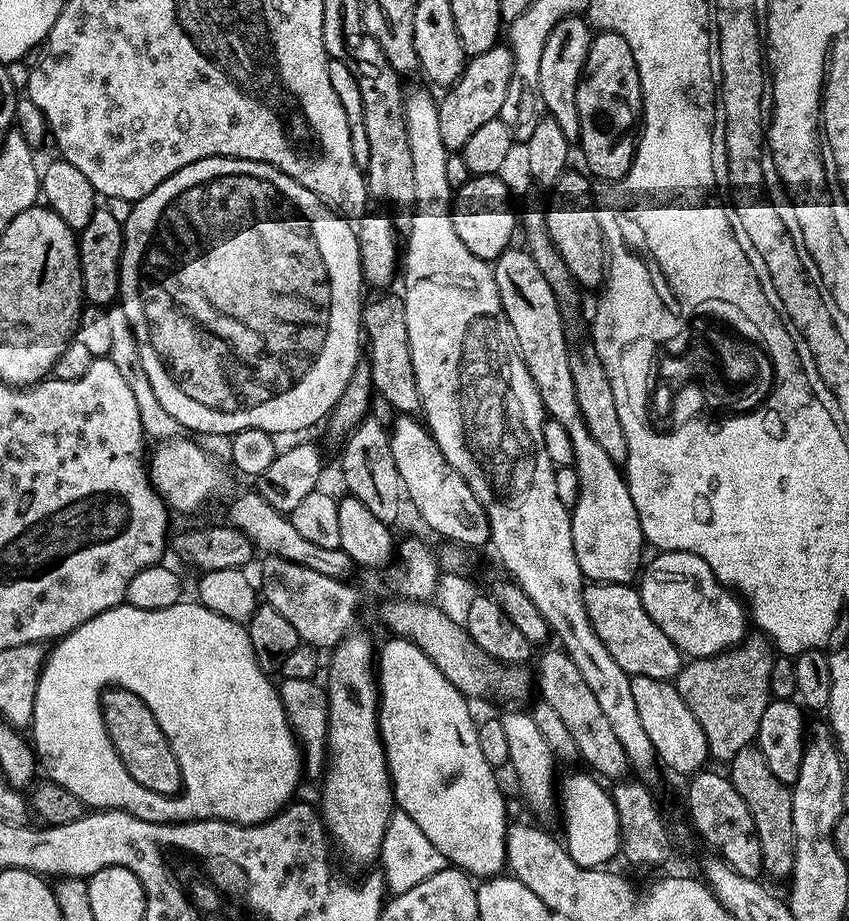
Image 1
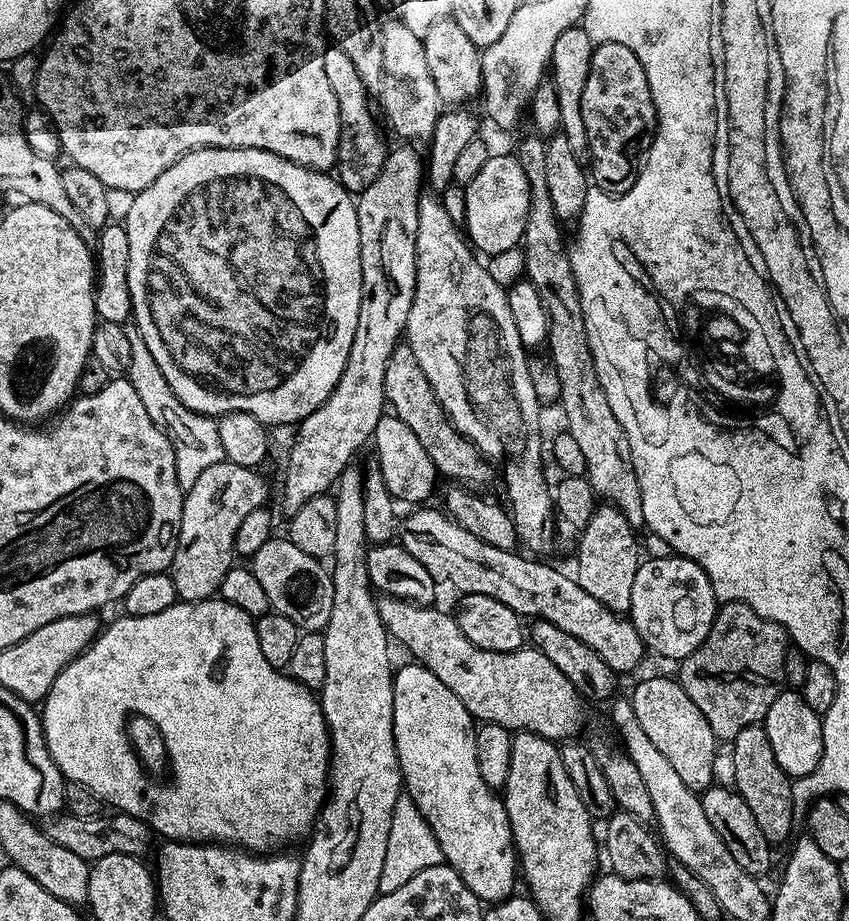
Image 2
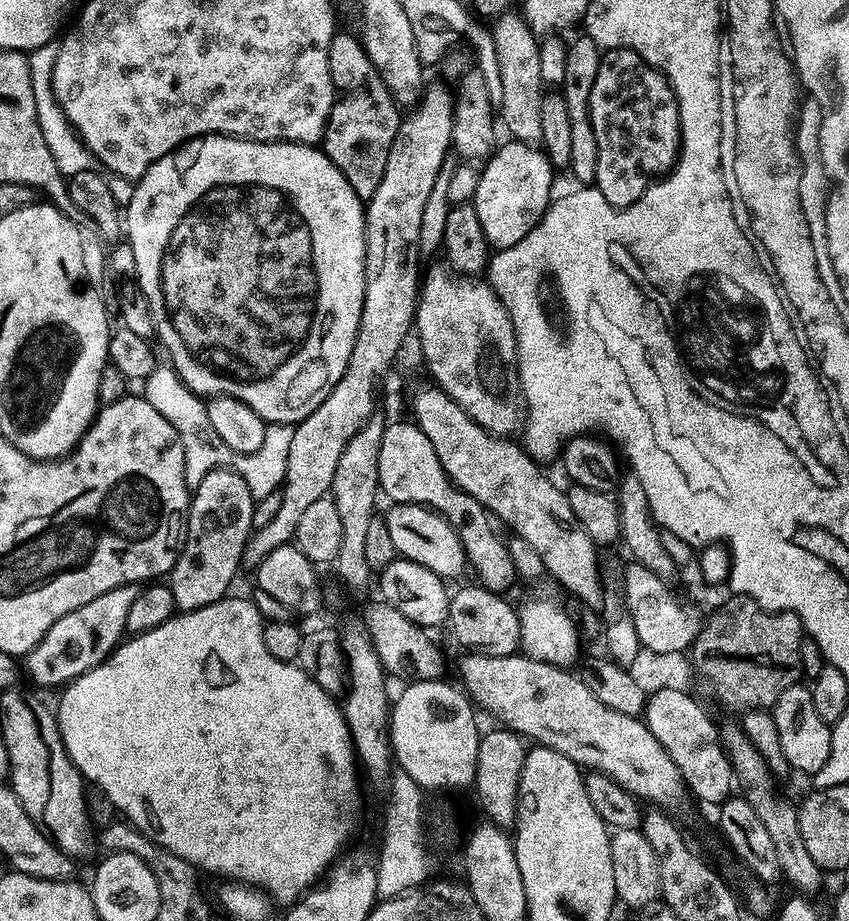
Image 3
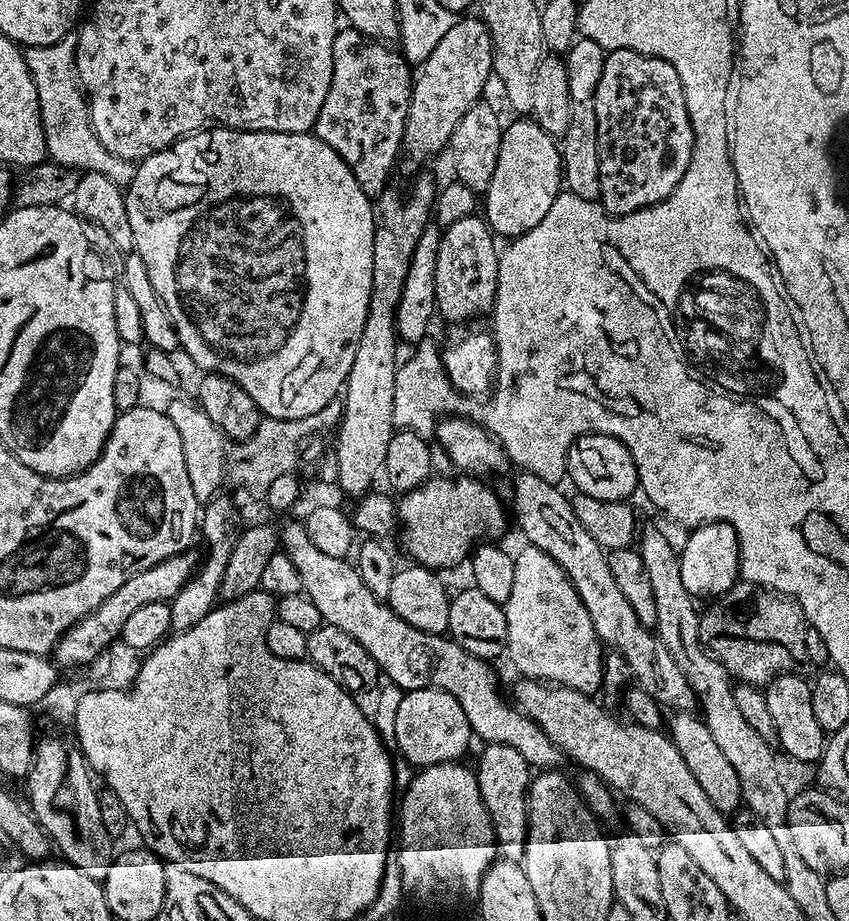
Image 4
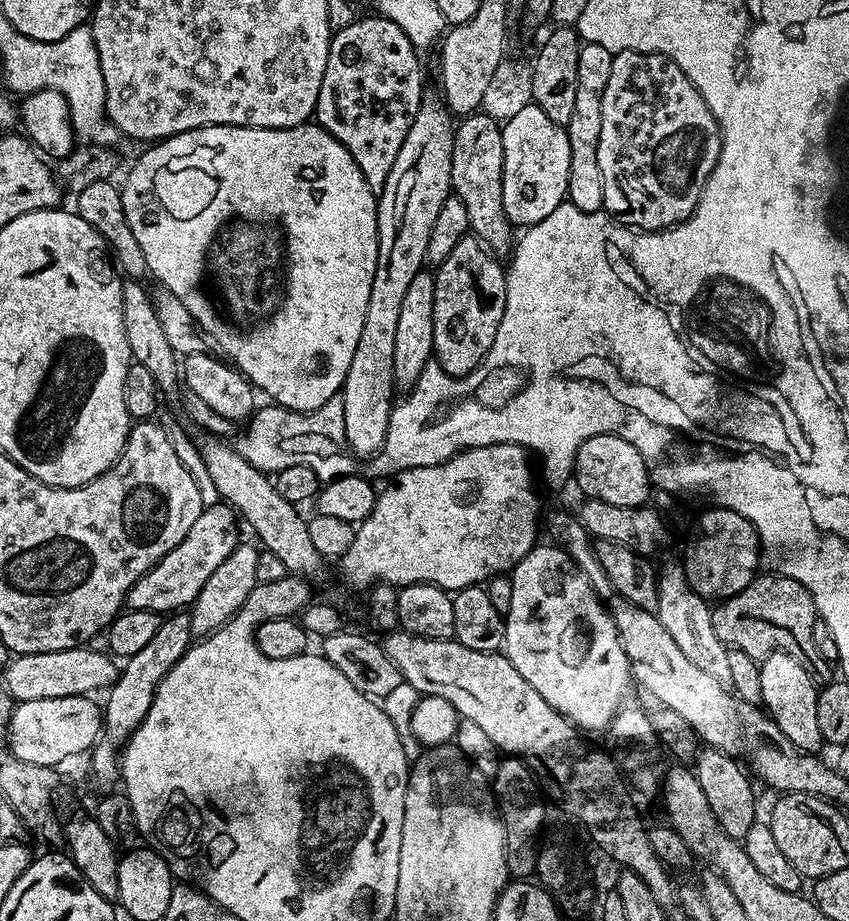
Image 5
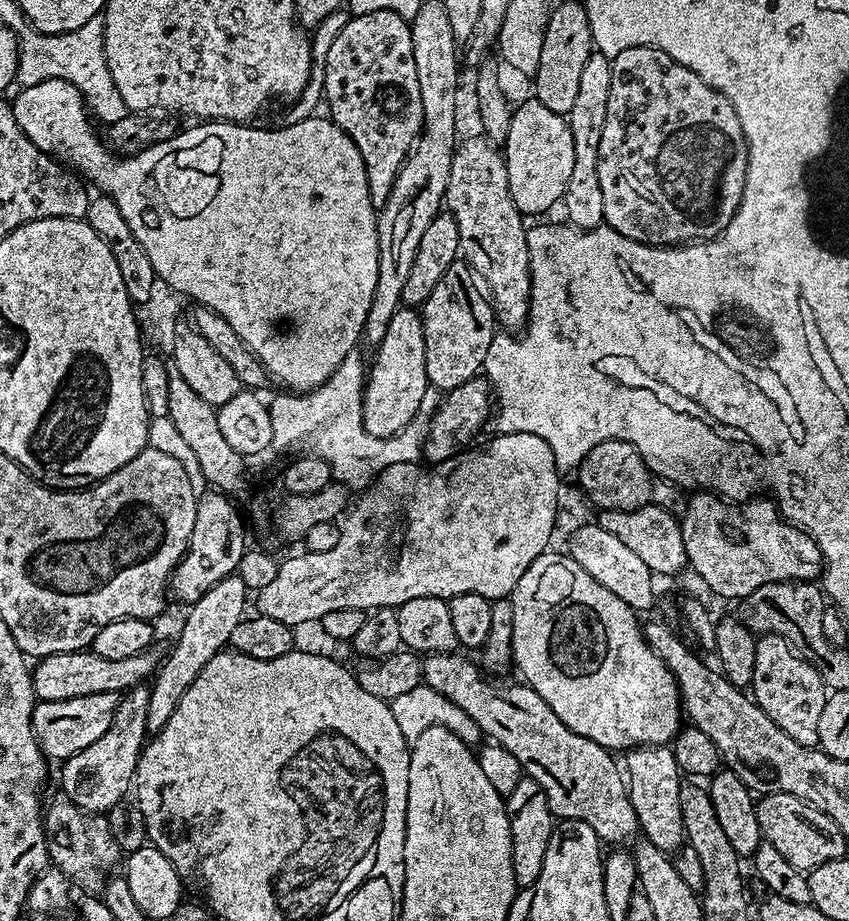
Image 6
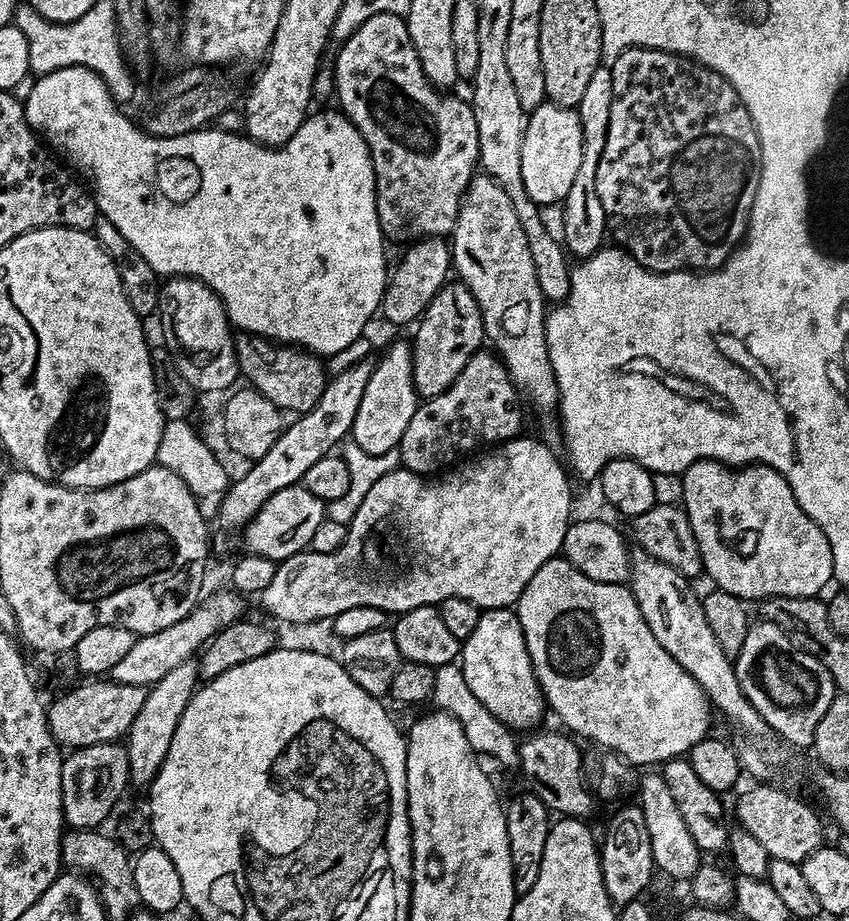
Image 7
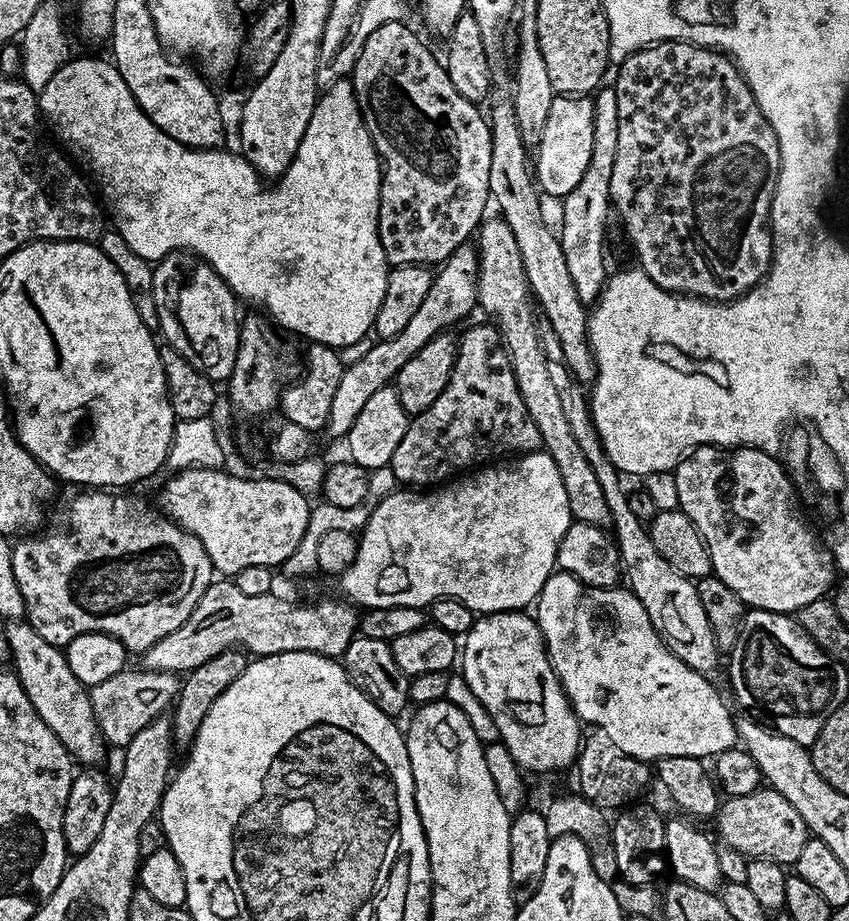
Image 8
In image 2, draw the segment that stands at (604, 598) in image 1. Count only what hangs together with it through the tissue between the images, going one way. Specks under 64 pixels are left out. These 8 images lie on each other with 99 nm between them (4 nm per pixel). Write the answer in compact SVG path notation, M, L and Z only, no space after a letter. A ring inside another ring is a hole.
M417 507L417 512L410 513L405 520L403 517L398 540L406 551L422 562L422 566L426 566L426 570L430 570L437 585L449 584L460 594L486 594L490 598L498 598L498 602L510 606L510 610L522 618L532 616L549 620L558 626L558 630L574 634L578 642L586 642L586 646L590 646L590 650L594 650L594 654L598 654L598 658L602 658L602 662L617 674L632 672L643 662L646 654L644 639L631 619L602 606L602 602L598 602L594 594L586 594L586 590L582 590L569 573L567 576L548 564L536 561L539 559L519 556L519 551L490 546L441 509L440 513L438 509L428 507Z

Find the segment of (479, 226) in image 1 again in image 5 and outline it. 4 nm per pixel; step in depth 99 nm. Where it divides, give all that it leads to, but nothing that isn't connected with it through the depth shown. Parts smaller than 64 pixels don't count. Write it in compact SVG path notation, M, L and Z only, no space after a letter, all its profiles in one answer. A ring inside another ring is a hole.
M530 103L509 120L503 121L502 150L504 151L504 169L502 170L502 206L506 210L508 223L513 226L531 226L542 222L546 214L554 214L558 206L565 203L570 178L570 138L567 127L550 122L538 105Z

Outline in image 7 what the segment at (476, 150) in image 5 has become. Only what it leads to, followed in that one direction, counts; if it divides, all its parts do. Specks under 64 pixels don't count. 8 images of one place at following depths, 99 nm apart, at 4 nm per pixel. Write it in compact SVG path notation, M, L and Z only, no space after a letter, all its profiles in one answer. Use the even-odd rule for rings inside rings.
M477 174L472 177L468 193L464 196L464 204L460 207L456 225L450 234L450 247L452 268L460 271L459 279L477 300L487 343L493 344L491 347L495 355L503 360L517 393L523 394L526 400L528 395L528 400L538 415L548 416L551 412L553 415L560 406L560 391L558 382L554 378L554 370L550 366L550 354L546 346L544 292L538 286L538 274L534 274L534 258L530 258L526 230L522 230L522 222L518 222L518 214L514 214L514 206L506 190L498 186L494 177L487 174Z

